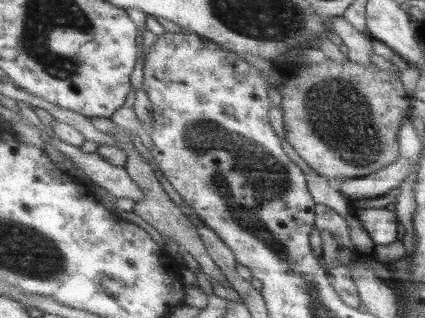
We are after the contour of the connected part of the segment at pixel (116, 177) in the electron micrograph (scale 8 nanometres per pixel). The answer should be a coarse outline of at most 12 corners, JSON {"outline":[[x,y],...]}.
{"outline":[[55,134],[51,144],[115,199],[146,192],[125,168]]}

